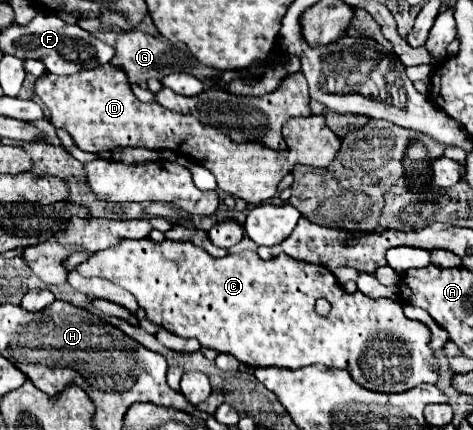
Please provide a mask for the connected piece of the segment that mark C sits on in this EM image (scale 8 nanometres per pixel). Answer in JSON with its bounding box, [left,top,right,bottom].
[75,237,437,393]

